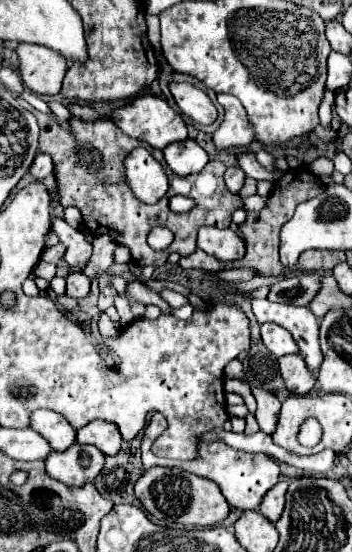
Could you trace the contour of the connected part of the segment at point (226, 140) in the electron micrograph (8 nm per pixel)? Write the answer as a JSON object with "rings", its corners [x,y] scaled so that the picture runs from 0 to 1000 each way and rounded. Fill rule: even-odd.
{"rings":[[[625,168],[619,187],[636,194],[642,208],[619,237],[602,245],[614,266],[648,270],[648,266],[699,266],[722,255],[722,230],[710,230],[710,216],[699,216],[699,201],[665,172]]]}

